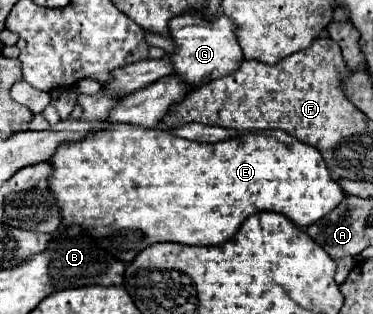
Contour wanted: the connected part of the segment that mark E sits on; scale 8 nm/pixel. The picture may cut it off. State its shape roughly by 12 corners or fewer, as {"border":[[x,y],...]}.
{"border":[[113,124],[61,146],[51,194],[127,264],[307,228],[345,198],[281,130],[201,144]]}

